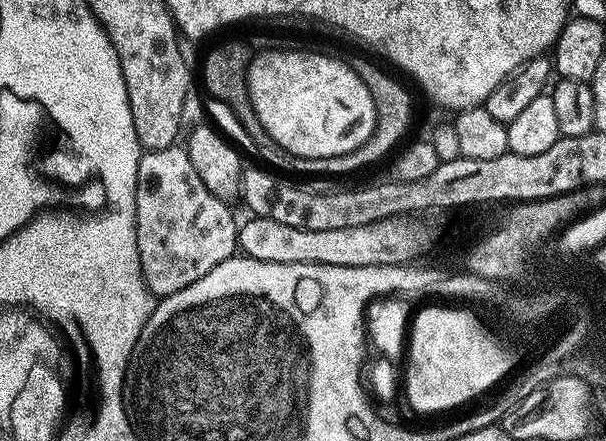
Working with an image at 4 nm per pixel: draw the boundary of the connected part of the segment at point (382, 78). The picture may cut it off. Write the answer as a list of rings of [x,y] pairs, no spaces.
[[[377,67],[360,68],[359,74],[377,104],[377,128],[371,133],[371,137],[358,143],[354,151],[326,159],[308,159],[286,151],[284,154],[289,158],[289,163],[280,166],[282,172],[297,175],[353,175],[364,167],[373,167],[385,158],[388,160],[402,146],[401,138],[408,133],[409,126],[413,123],[413,99],[409,96],[408,89],[399,80],[392,79],[387,72],[380,71]]]

